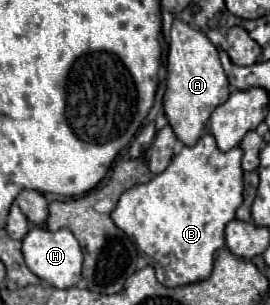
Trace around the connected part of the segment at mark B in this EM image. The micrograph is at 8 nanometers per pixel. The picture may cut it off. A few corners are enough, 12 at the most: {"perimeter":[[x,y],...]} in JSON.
{"perimeter":[[205,133],[111,211],[165,287],[211,275],[243,203]]}

